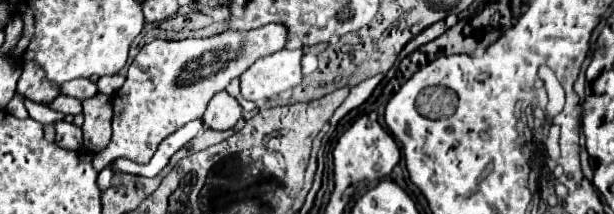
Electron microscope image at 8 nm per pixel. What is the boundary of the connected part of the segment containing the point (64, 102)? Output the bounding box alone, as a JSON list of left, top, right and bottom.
[49,94,81,114]

